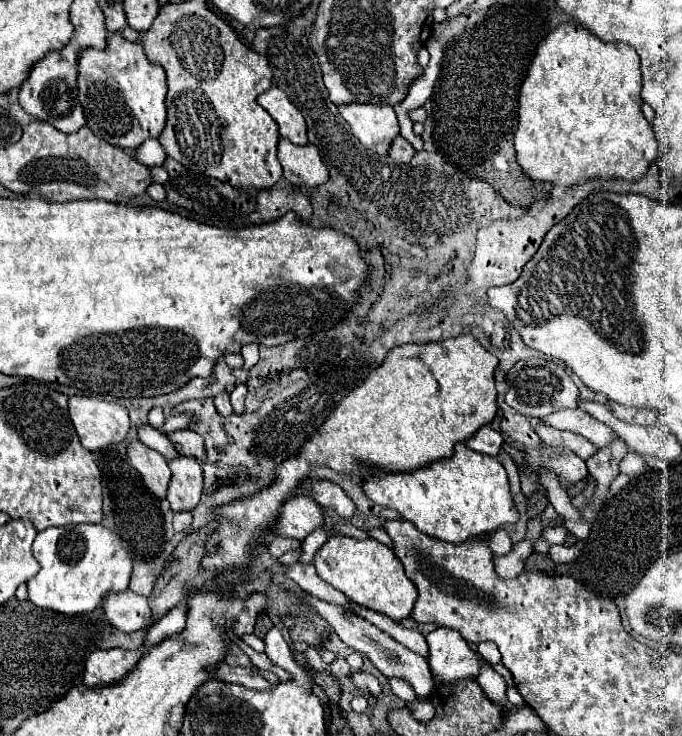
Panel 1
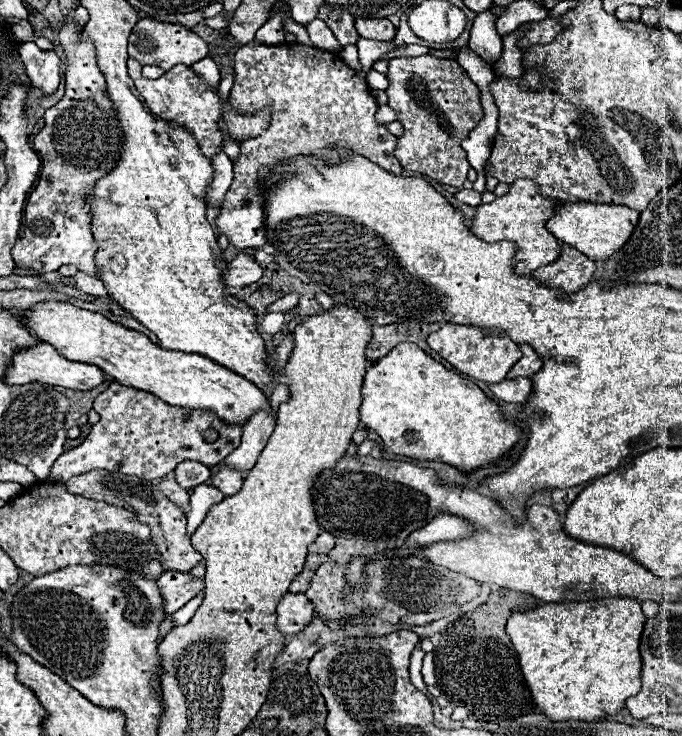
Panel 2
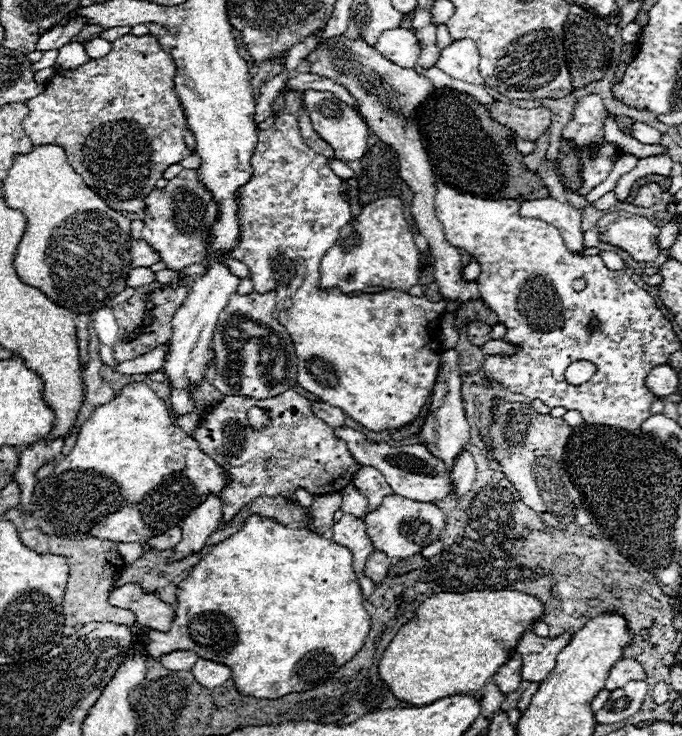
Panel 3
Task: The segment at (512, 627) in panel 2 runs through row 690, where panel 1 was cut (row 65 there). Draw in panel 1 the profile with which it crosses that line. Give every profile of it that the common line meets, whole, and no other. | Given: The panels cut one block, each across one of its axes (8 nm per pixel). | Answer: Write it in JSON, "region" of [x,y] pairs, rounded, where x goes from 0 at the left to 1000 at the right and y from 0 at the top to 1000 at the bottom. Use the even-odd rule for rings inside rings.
{"region":[[[839,30],[815,35],[792,57],[760,133],[760,174],[754,201],[765,234],[780,245],[845,253],[874,242],[938,245],[965,215],[965,193],[953,166],[941,158],[941,103],[935,73],[915,60],[889,60],[865,41]]]}

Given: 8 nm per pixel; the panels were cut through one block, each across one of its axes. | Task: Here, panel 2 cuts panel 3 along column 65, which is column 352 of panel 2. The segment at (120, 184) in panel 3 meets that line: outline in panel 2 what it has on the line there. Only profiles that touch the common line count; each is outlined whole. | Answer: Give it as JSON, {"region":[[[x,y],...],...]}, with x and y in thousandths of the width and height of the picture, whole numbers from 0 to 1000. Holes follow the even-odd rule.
{"region":[[[367,57],[346,71],[343,114],[334,130],[337,144],[367,158],[396,147],[399,163],[381,185],[352,193],[352,212],[343,217],[343,245],[317,293],[320,315],[328,318],[343,337],[381,337],[393,332],[381,242],[413,215],[469,212],[481,220],[493,220],[501,209],[484,207],[481,198],[504,193],[507,201],[563,231],[578,236],[589,234],[587,220],[578,215],[581,185],[551,168],[548,152],[554,141],[537,122],[540,117],[528,111],[522,95],[510,92],[490,71],[437,57],[405,60],[405,65]]]}

